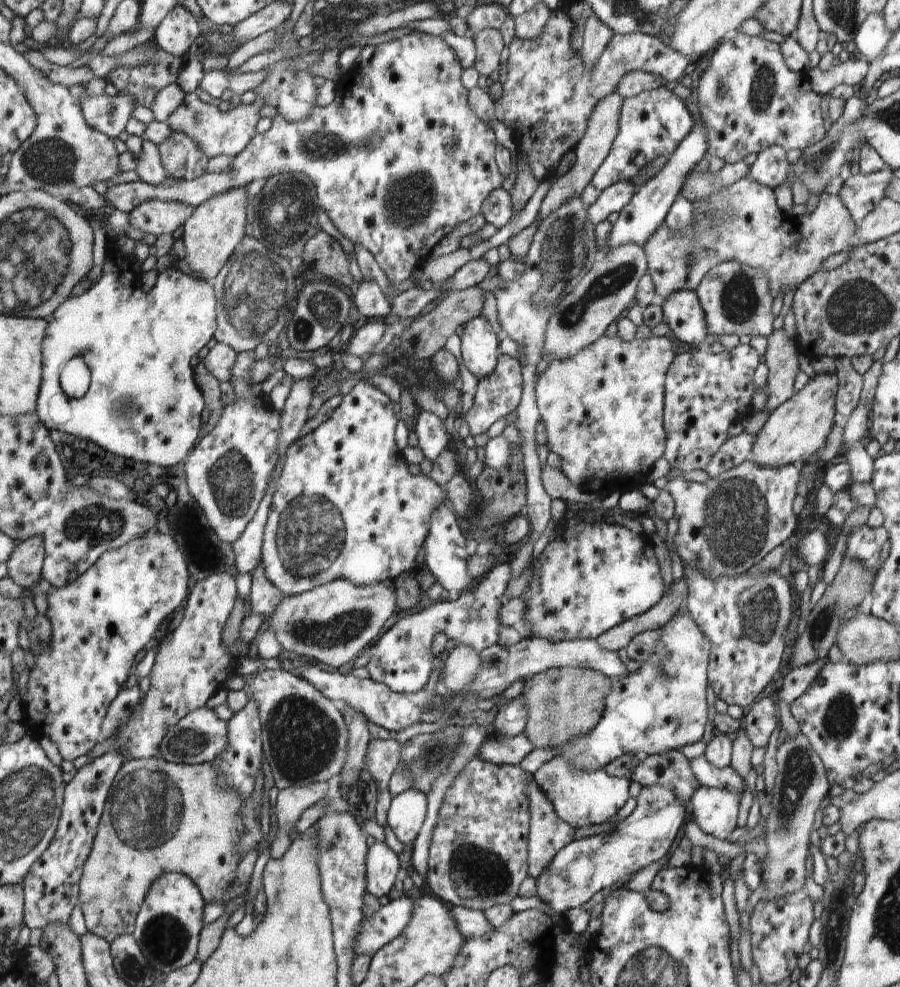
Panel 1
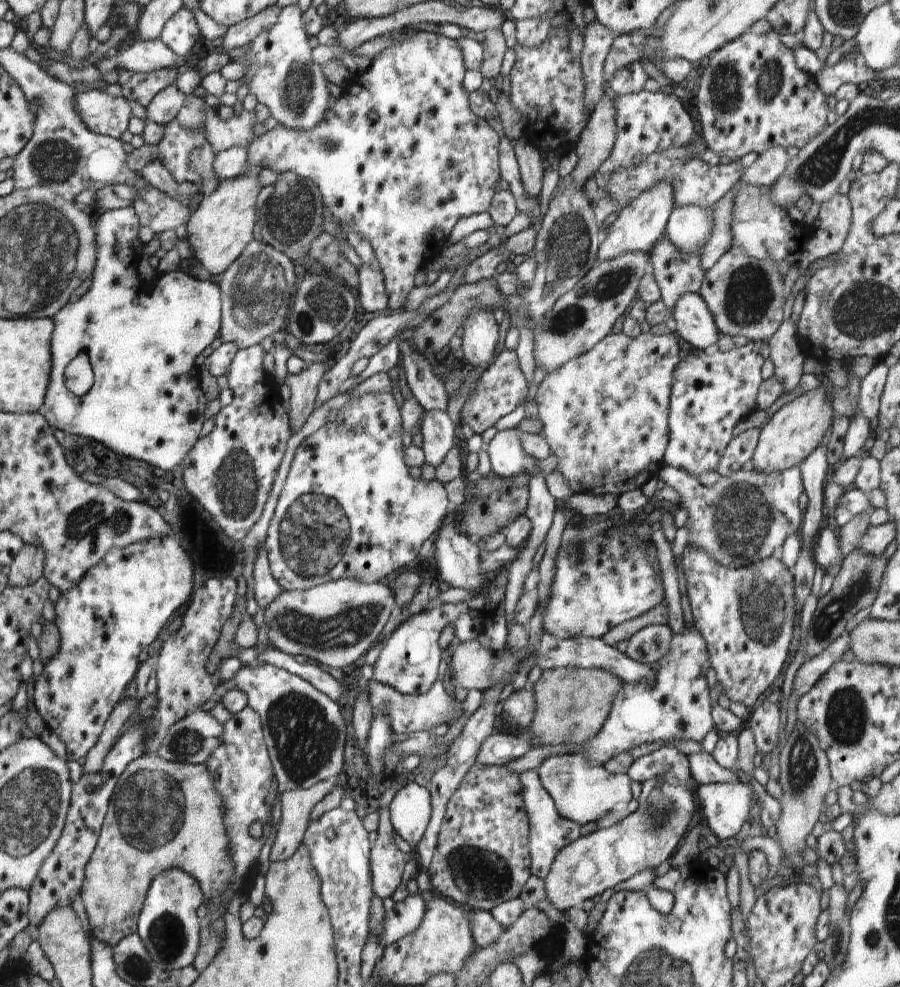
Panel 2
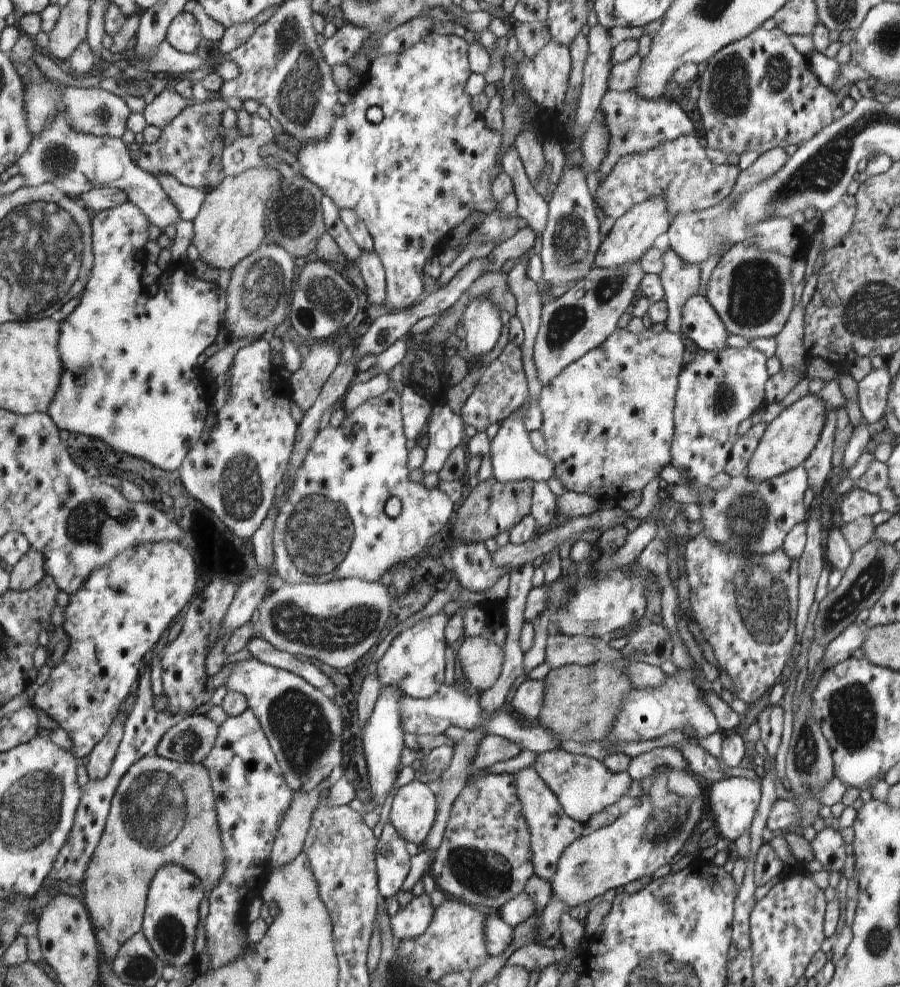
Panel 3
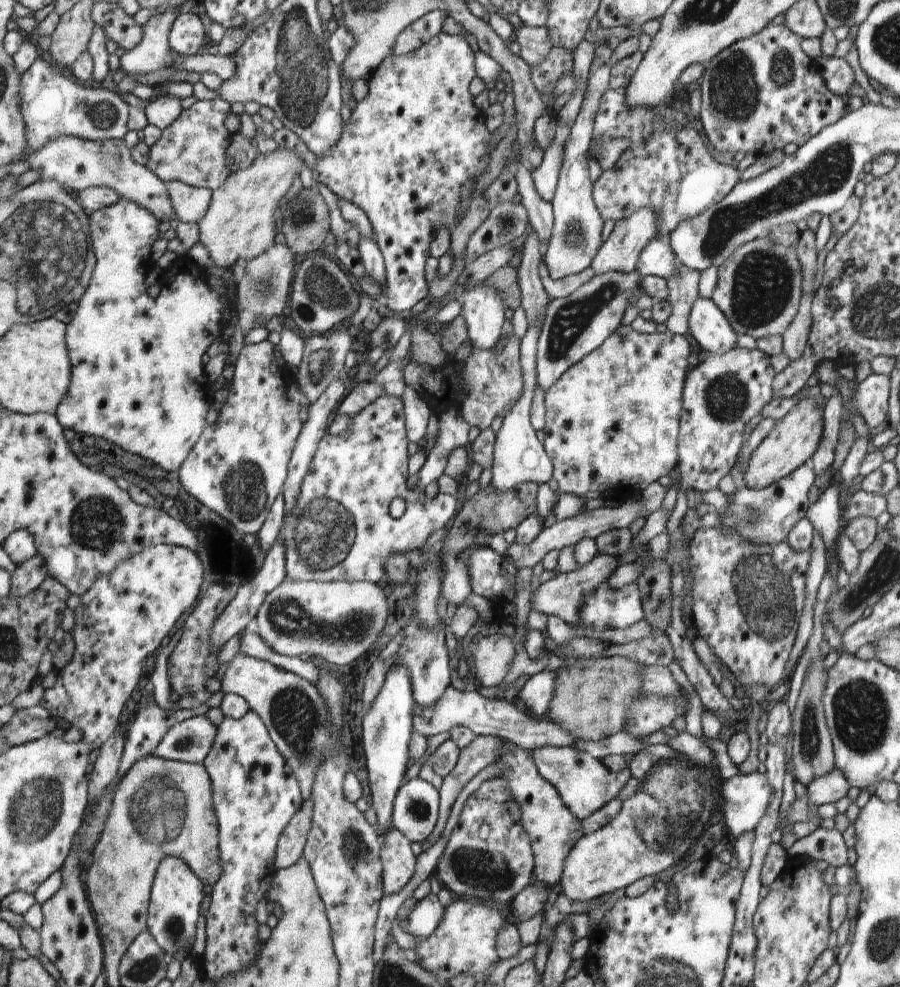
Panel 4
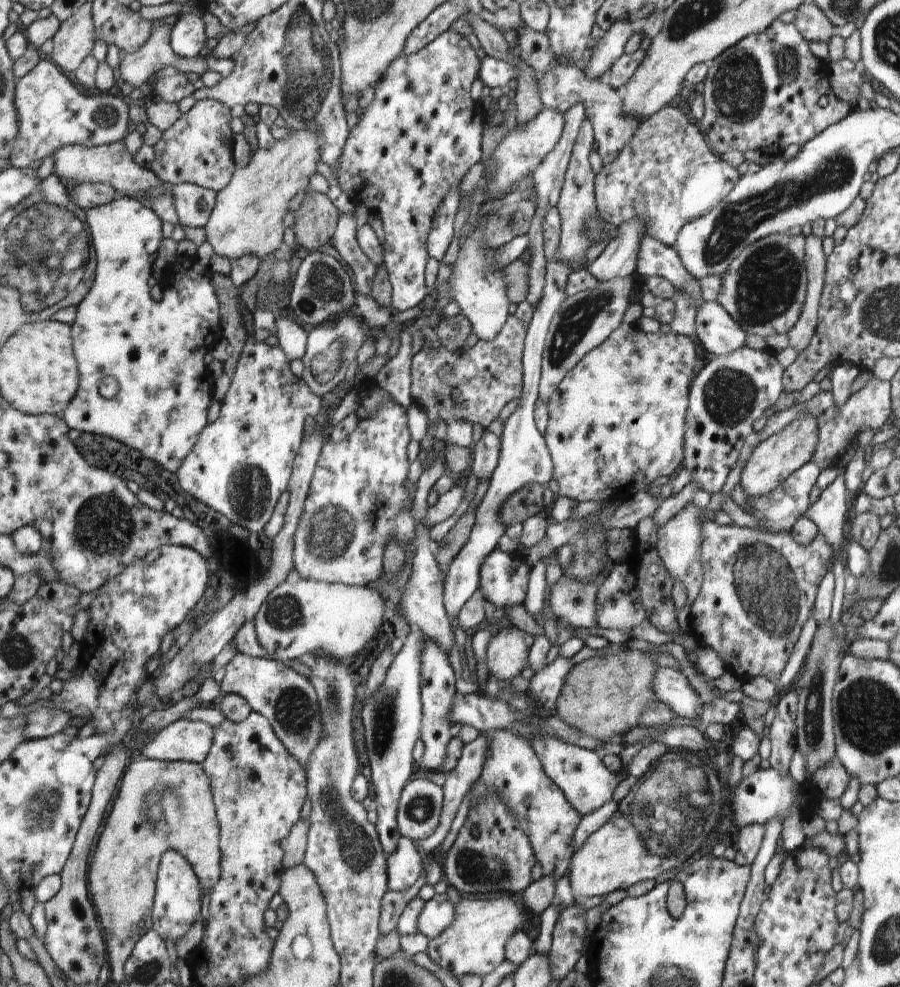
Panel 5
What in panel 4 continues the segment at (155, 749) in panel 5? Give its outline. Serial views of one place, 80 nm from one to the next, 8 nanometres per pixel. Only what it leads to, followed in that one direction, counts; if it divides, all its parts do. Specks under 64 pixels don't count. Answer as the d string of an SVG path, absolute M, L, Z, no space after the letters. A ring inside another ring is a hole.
M207 716L176 722L152 750L152 755L164 760L203 763L213 749L217 730L218 725Z

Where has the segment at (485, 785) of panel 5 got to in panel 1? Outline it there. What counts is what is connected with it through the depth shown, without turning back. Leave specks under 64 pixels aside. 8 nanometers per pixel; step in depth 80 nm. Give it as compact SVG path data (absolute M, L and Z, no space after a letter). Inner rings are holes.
M533 778L527 788L529 800L529 835L527 838L527 873L532 878L538 878L543 870L550 864L554 855L570 841L574 840L574 828L566 821L558 818L549 798L540 790Z

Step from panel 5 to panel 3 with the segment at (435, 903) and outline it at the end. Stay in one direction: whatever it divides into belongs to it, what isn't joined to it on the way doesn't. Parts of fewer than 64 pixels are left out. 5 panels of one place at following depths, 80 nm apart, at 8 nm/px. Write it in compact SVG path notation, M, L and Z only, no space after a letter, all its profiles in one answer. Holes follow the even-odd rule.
M426 893L416 896L401 915L394 914L392 918L390 917L392 936L400 941L404 938L416 939L426 932L432 918L434 918L434 906L430 896Z

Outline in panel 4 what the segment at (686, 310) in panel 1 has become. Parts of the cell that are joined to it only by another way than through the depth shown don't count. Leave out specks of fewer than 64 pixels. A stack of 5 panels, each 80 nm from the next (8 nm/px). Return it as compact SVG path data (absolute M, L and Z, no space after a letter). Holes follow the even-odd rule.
M696 298L688 316L688 333L702 349L712 354L725 354L736 348L738 334L728 324L724 312L711 299Z

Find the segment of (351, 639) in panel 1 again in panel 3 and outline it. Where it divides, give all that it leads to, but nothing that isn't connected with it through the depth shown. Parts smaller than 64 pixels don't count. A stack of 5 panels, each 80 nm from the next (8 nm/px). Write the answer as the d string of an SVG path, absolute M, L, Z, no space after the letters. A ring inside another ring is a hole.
M344 577L328 583L285 584L274 590L259 605L257 636L265 639L274 649L294 657L303 654L316 658L330 668L347 669L356 660L361 661L372 646L381 641L382 630L390 616L390 596L380 582L367 582L355 577Z

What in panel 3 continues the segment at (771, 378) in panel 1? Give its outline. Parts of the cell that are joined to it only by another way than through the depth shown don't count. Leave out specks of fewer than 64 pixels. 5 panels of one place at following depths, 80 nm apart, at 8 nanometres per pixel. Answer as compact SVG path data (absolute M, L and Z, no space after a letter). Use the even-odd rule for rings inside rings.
M801 302L792 309L792 314L776 336L776 358L782 362L782 370L804 370L807 352L804 350L804 326L806 308Z

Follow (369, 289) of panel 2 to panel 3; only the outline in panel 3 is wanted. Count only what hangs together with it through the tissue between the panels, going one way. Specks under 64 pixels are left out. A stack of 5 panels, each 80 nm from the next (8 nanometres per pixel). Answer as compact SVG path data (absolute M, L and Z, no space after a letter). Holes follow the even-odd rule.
M361 251L361 256L356 264L366 284L365 294L370 304L376 306L385 305L386 302L386 280L382 262L375 251Z

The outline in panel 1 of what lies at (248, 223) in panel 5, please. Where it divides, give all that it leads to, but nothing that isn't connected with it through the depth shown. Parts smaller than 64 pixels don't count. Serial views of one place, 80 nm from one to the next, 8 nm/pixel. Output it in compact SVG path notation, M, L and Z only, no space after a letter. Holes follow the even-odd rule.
M246 187L213 196L193 209L188 220L182 225L180 240L185 248L184 259L192 270L198 271L200 279L213 284L214 277L226 262L230 261L234 250L244 240L244 227L247 223Z

